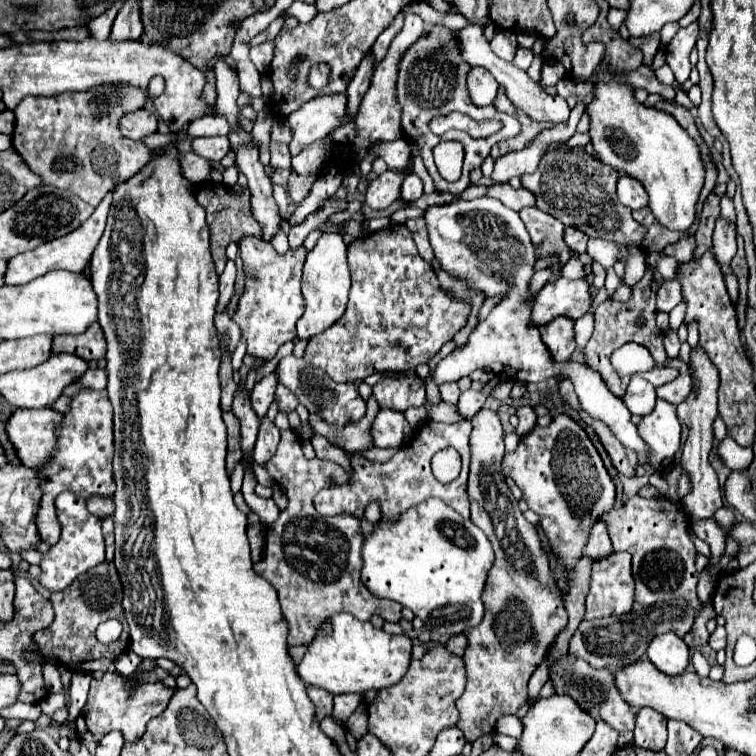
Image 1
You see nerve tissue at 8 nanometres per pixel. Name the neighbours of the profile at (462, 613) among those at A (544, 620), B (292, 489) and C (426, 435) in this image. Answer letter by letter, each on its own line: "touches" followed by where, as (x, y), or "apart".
A: touches (487, 575)
B: touches (366, 586)
C: touches (425, 499)

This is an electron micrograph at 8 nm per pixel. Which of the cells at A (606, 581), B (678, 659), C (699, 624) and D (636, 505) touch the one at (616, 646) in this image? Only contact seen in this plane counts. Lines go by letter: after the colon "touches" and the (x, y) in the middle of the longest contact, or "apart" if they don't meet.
A: touches (611, 615)
B: touches (658, 634)
C: touches (692, 626)
D: touches (670, 600)

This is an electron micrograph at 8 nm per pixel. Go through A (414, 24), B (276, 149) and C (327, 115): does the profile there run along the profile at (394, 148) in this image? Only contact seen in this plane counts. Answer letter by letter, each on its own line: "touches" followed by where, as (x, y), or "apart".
A: touches (385, 142)
B: apart
C: apart

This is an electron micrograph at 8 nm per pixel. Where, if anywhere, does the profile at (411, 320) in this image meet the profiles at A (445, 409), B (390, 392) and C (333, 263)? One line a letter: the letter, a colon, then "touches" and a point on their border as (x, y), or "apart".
A: apart
B: touches (400, 372)
C: touches (347, 297)

